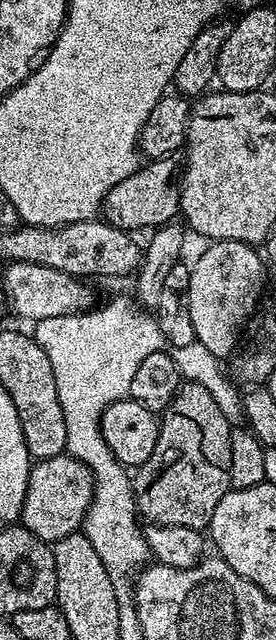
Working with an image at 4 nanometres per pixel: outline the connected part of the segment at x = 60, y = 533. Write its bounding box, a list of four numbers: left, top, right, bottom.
[20,452,94,543]

